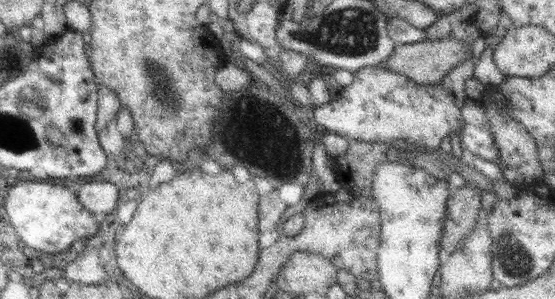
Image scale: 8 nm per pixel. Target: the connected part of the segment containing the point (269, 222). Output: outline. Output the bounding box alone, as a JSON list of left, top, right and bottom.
[257,191,285,249]

